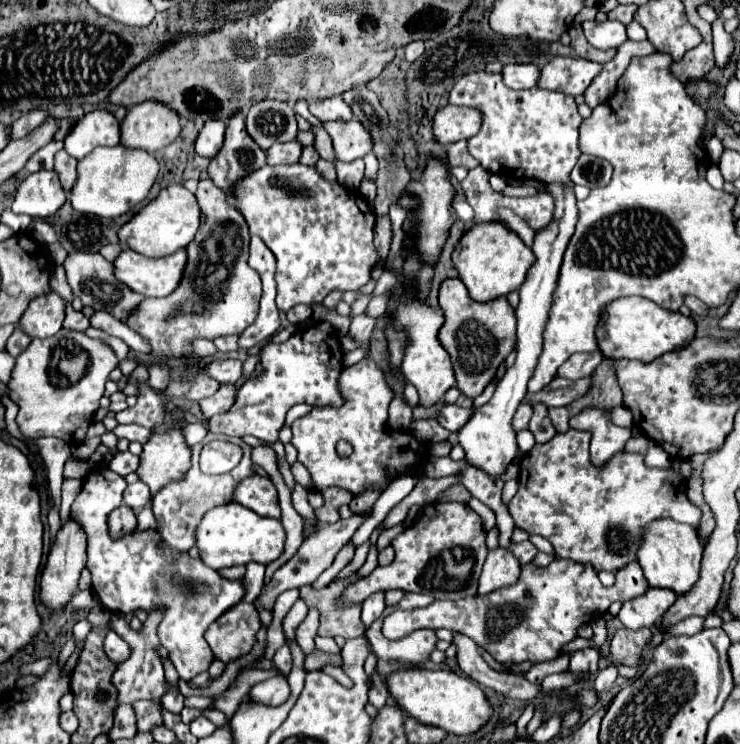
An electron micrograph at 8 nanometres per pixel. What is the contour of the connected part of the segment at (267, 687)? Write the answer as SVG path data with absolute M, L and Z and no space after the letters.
M276 676L276 678L268 678L260 684L254 684L254 688L250 690L248 696L256 702L262 702L262 704L280 706L288 700L290 686L288 686L288 680L284 676Z

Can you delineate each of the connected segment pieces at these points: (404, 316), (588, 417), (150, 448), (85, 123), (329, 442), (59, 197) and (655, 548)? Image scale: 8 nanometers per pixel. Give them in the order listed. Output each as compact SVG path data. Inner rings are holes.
M402 296L402 304L398 306L396 314L396 328L398 330L406 330L408 332L408 348L402 360L402 374L406 376L406 380L410 384L416 386L418 394L420 394L420 404L422 406L434 406L442 400L442 396L454 386L454 370L450 364L450 356L448 352L442 348L440 340L438 340L438 330L442 326L442 312L440 308L430 308L426 302L416 302L410 296Z
M588 408L570 418L570 428L590 432L590 460L594 466L602 468L612 456L624 450L626 442L632 438L630 428L620 428L606 418L604 408Z
M184 410L176 416L166 414L162 426L154 428L154 436L144 444L140 454L140 468L136 470L140 480L148 484L152 494L156 494L164 484L180 480L190 468L190 450L184 442L182 428L170 430L172 420L180 420Z
M94 110L80 118L64 140L64 150L82 160L98 146L116 146L120 142L120 124L108 110Z
M360 360L354 368L342 372L338 380L344 404L338 408L312 408L306 416L294 420L292 428L292 446L298 450L298 462L308 468L314 480L314 488L342 486L352 494L362 492L364 486L384 484L386 472L404 474L410 470L410 464L418 466L426 458L426 448L410 432L390 432L386 430L388 404L392 392L386 386L382 370L374 360ZM346 440L352 446L350 458L340 458L336 444Z
M40 170L22 180L12 202L12 212L44 220L54 216L64 202L66 192L62 190L58 174L54 170Z
M654 520L646 526L646 532L642 534L642 544L636 552L636 560L640 562L650 586L670 588L676 594L684 594L698 580L702 550L704 546L696 530L688 524L680 524L674 520Z

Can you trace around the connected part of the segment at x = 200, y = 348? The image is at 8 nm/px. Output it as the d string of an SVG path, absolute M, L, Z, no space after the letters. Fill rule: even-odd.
M194 340L192 348L194 348L194 354L196 354L196 356L204 356L204 358L214 356L214 354L218 352L216 346L214 346L210 340Z

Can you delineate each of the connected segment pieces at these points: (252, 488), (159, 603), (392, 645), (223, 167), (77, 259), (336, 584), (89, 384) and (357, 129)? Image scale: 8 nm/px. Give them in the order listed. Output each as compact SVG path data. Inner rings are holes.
M252 476L238 484L234 502L254 510L260 516L268 518L280 518L280 502L276 486L268 476Z
M100 466L90 470L84 478L84 488L72 504L74 518L82 524L88 534L88 562L86 568L92 574L92 592L98 602L114 614L136 616L136 610L162 612L162 622L158 626L160 644L168 650L168 658L176 666L182 680L190 682L196 674L206 672L214 654L204 640L206 628L222 616L228 608L238 604L244 596L240 580L226 580L216 570L206 568L200 558L192 558L188 552L174 556L162 548L156 530L134 530L124 538L110 538L107 518L109 513L122 503L127 483L123 477ZM130 540L140 540L144 548L134 554L128 544Z
M378 618L368 628L368 642L378 658L376 672L386 680L390 672L418 668L418 664L428 662L430 654L436 650L438 638L434 630L414 630L406 638L388 640L382 636L382 620Z
M238 112L226 124L226 140L218 156L212 158L208 166L208 174L218 188L222 188L228 196L234 196L234 188L242 176L256 172L266 166L264 150L254 144L244 126L244 116Z
M72 252L64 260L64 268L66 268L66 278L68 278L68 284L70 284L72 292L74 292L74 296L78 296L84 306L90 306L94 310L106 310L106 312L110 312L114 318L118 318L124 324L126 324L126 316L130 316L130 312L134 308L138 308L138 304L144 300L144 296L138 296L134 290L126 288L126 284L122 284L114 276L112 262L108 262L98 252L96 254Z
M352 572L348 578L332 580L328 586L316 590L312 584L306 584L306 588L300 588L300 598L306 602L308 608L316 606L320 612L320 628L318 636L342 636L342 638L358 638L364 636L366 626L360 618L360 604L340 606L340 598L344 594L344 588L354 584L364 576L358 576L358 572Z
M62 328L54 338L32 340L16 358L16 366L8 382L8 396L20 408L16 424L22 436L54 436L68 444L84 440L100 398L104 396L104 384L114 368L118 368L114 350L104 340L94 340L84 332ZM86 360L92 362L90 368L84 368ZM56 374L64 378L62 382L52 384L52 376Z
M358 120L340 124L322 124L332 138L336 160L352 162L372 150L372 138Z

